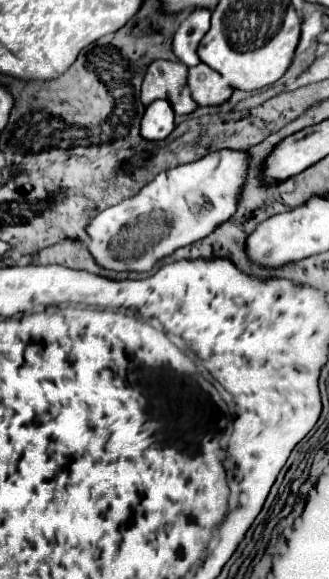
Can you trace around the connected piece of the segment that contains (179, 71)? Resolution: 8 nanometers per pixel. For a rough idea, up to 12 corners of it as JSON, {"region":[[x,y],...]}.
{"region":[[152,61],[144,105],[166,99],[178,115],[198,107],[182,61]]}

